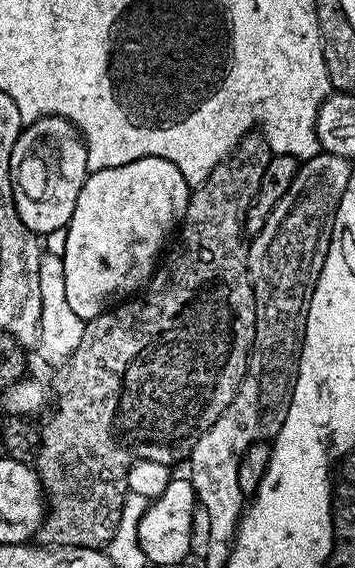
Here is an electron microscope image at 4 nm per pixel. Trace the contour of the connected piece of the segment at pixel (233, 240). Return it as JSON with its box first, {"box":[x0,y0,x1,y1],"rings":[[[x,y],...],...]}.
{"box":[33,132,272,548],"rings":[[[248,132],[243,135],[239,140],[239,145],[235,147],[233,153],[224,161],[222,166],[216,168],[214,174],[207,179],[206,182],[196,185],[194,187],[191,199],[187,205],[187,213],[183,216],[181,223],[181,229],[178,231],[177,239],[179,238],[179,247],[172,252],[171,255],[166,255],[165,261],[156,269],[153,275],[153,282],[150,288],[144,289],[138,296],[132,297],[130,300],[124,301],[122,304],[116,305],[114,308],[108,308],[103,313],[98,314],[95,318],[90,319],[84,325],[83,335],[81,336],[81,345],[78,346],[73,352],[73,356],[69,356],[63,361],[62,366],[58,367],[54,371],[55,374],[55,390],[53,386],[53,408],[55,404],[55,411],[51,414],[51,419],[47,423],[42,423],[41,426],[41,437],[39,440],[39,454],[35,457],[33,463],[36,470],[39,471],[39,479],[43,485],[43,493],[45,495],[45,513],[43,516],[43,522],[39,525],[39,532],[37,535],[38,541],[44,546],[94,546],[96,548],[106,547],[110,539],[118,530],[118,524],[122,520],[122,508],[123,499],[127,497],[129,489],[127,487],[127,472],[131,467],[131,463],[134,461],[157,461],[162,465],[170,467],[173,462],[179,462],[182,460],[190,459],[191,450],[197,444],[197,440],[201,437],[205,431],[216,422],[216,420],[222,416],[222,414],[228,413],[232,409],[231,406],[235,402],[235,397],[239,394],[239,385],[244,385],[247,368],[251,361],[251,348],[255,345],[255,287],[251,285],[251,276],[249,273],[249,246],[245,241],[243,243],[243,225],[247,222],[247,210],[252,209],[253,199],[259,192],[259,187],[263,185],[263,174],[267,170],[267,164],[269,159],[272,157],[271,146],[267,143],[267,139],[263,137],[262,133],[259,132]]]}

